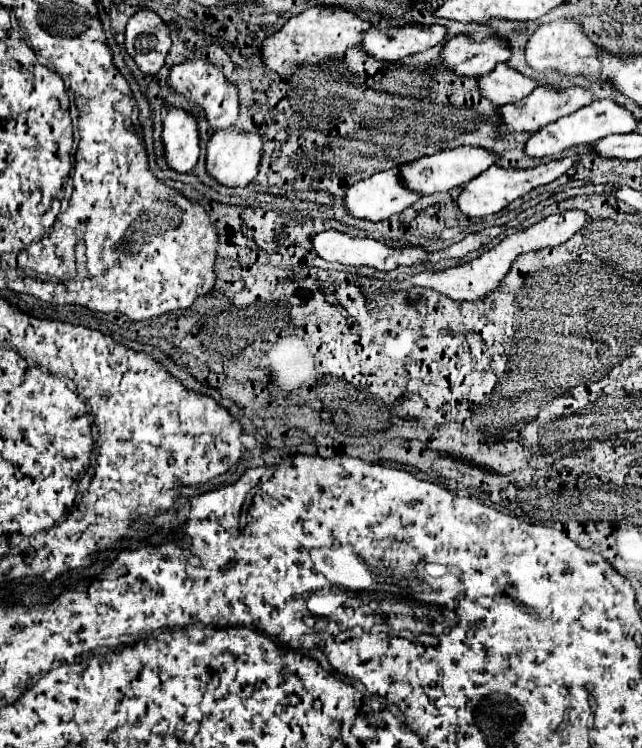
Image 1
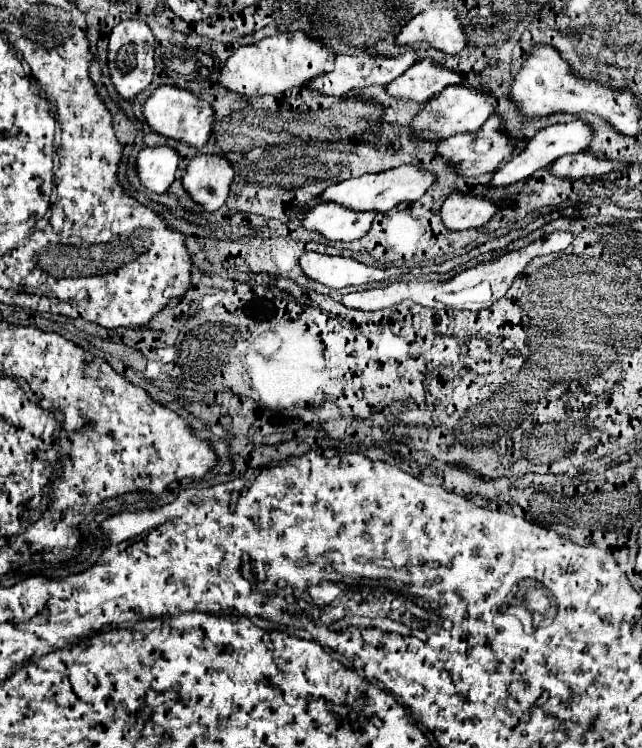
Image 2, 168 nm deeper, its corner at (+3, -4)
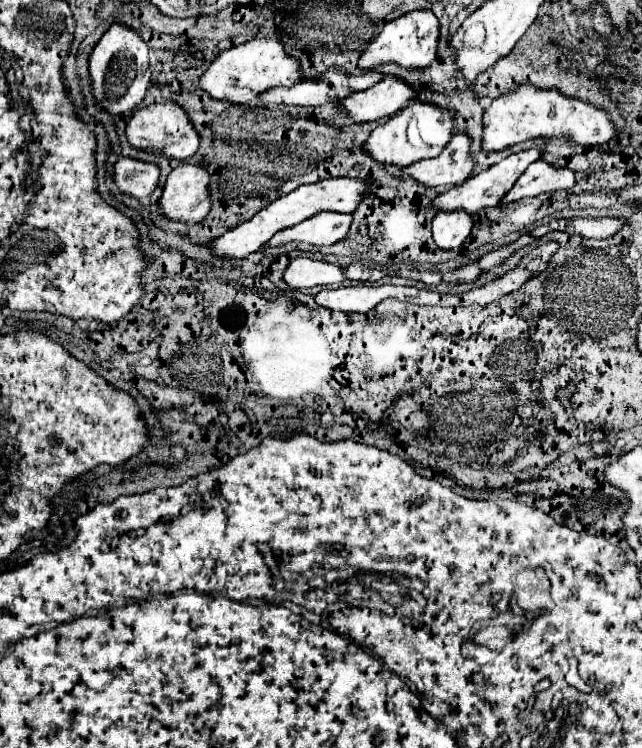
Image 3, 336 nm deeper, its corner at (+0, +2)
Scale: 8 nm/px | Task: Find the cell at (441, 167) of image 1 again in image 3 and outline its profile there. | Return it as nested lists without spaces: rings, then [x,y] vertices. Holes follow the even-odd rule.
[[[329,178],[329,180],[315,182],[315,184],[299,186],[291,194],[285,194],[285,196],[277,198],[273,204],[261,208],[251,220],[213,238],[209,242],[211,254],[217,258],[245,258],[247,254],[257,252],[275,232],[291,228],[319,212],[347,212],[347,214],[351,214],[359,206],[359,200],[363,200],[365,194],[367,194],[365,184],[359,184],[359,180],[347,180],[347,178]]]

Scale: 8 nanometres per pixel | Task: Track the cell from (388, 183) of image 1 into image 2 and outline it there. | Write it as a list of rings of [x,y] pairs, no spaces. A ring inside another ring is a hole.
[[[322,202],[308,212],[306,220],[302,220],[302,226],[320,232],[324,238],[332,242],[336,240],[350,242],[362,238],[372,228],[374,216],[376,210],[358,212],[358,210],[346,210],[336,202]]]

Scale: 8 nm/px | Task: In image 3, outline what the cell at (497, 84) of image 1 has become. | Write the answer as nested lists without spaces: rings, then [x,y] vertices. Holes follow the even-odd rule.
[[[415,100],[409,102],[395,116],[391,116],[387,124],[377,126],[371,132],[371,136],[363,142],[361,150],[377,164],[393,164],[405,168],[417,160],[439,156],[443,146],[451,140],[451,126],[453,126],[453,116],[447,110],[439,110],[431,104]]]

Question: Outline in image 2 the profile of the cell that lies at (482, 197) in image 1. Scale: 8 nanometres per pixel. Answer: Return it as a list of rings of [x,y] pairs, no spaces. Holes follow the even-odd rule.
[[[452,192],[444,206],[442,206],[442,220],[450,230],[468,230],[468,228],[478,228],[486,224],[498,210],[504,206],[512,206],[514,200],[506,198],[500,204],[492,202],[484,196],[474,196],[474,194],[464,194],[464,192]]]

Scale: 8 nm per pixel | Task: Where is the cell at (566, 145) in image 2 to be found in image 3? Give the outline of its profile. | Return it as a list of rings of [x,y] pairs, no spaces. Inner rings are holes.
[[[525,150],[525,152],[519,152],[519,154],[511,154],[507,156],[505,160],[501,160],[499,164],[493,164],[489,170],[483,170],[479,172],[477,176],[471,176],[467,178],[461,186],[455,186],[455,188],[449,188],[445,192],[441,192],[431,204],[437,212],[455,212],[455,210],[463,210],[467,212],[469,216],[475,216],[479,210],[487,208],[487,206],[497,206],[501,196],[505,196],[511,186],[515,184],[515,180],[527,170],[527,166],[531,162],[535,162],[537,158],[541,156],[541,150]]]

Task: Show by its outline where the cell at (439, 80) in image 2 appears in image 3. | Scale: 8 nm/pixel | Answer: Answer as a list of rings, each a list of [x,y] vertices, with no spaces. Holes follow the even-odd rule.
[[[387,76],[375,86],[347,96],[339,102],[337,108],[347,118],[351,118],[353,124],[365,124],[397,114],[403,106],[409,104],[411,98],[415,98],[415,94],[417,90],[407,86],[401,78]]]

